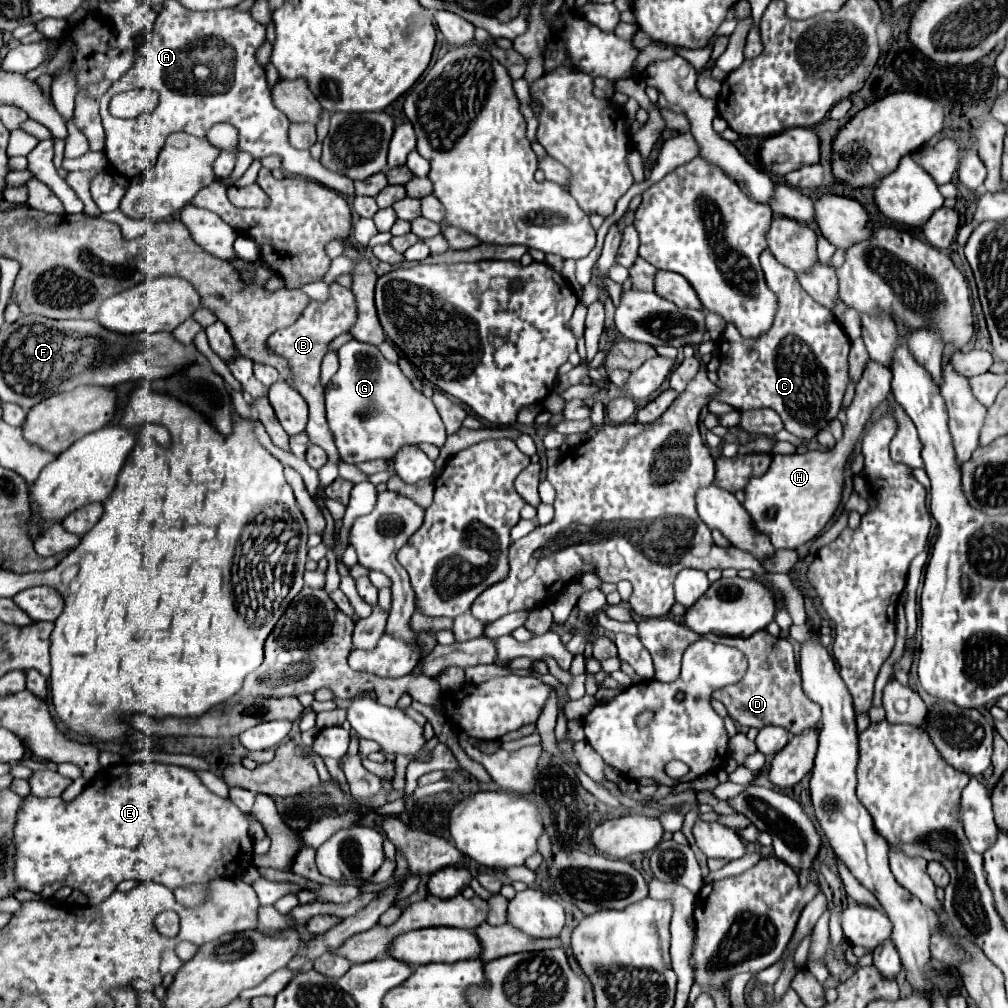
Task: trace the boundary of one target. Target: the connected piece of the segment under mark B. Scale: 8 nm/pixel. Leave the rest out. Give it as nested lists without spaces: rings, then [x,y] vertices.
[[[334,282],[334,284],[330,284],[330,296],[328,296],[326,302],[310,300],[308,306],[304,308],[304,312],[298,316],[298,320],[292,326],[276,330],[268,338],[268,346],[276,354],[284,356],[290,362],[290,368],[294,372],[292,386],[308,402],[310,420],[308,420],[308,426],[306,426],[306,434],[308,434],[310,442],[324,448],[326,454],[328,454],[326,466],[318,472],[320,474],[320,488],[326,488],[328,484],[332,484],[338,478],[338,464],[340,464],[338,448],[334,444],[334,434],[328,428],[328,420],[326,420],[326,414],[324,414],[324,388],[320,386],[320,362],[322,362],[322,358],[326,354],[326,348],[332,342],[332,338],[348,332],[354,322],[356,322],[356,304],[354,304],[352,290],[340,286],[338,282]]]

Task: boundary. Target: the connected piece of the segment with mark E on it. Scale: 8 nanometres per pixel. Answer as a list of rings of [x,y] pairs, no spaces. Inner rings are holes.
[[[120,762],[120,764],[110,764],[108,768],[102,768],[96,778],[92,778],[86,788],[70,802],[64,802],[62,798],[38,798],[38,796],[24,796],[22,806],[16,814],[16,824],[14,824],[14,878],[20,884],[20,888],[30,890],[34,894],[40,894],[42,898],[52,898],[56,890],[70,886],[72,890],[80,890],[90,898],[90,904],[100,904],[104,898],[108,898],[116,886],[122,880],[138,880],[138,882],[158,882],[164,884],[170,890],[176,888],[188,888],[194,884],[208,884],[216,878],[238,878],[244,868],[248,868],[252,864],[252,834],[250,834],[250,822],[246,818],[244,812],[240,812],[232,800],[228,798],[220,798],[214,792],[210,792],[204,782],[198,778],[196,772],[180,768],[180,766],[172,766],[172,764],[160,764],[160,762],[152,762],[152,764],[130,764],[130,762]]]

